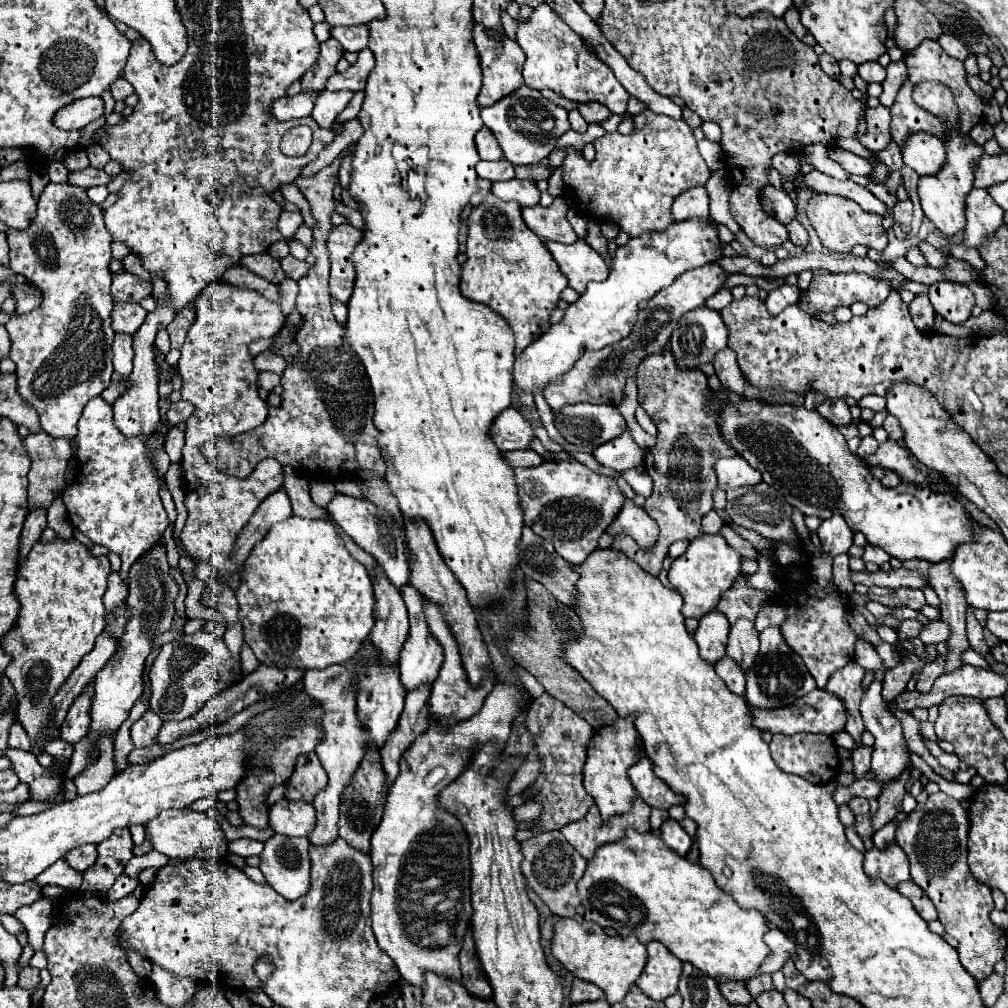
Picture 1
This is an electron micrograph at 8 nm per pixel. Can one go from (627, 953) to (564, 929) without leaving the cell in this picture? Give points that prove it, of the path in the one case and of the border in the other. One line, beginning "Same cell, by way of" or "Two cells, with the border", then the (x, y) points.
Same cell, by way of (605, 952)

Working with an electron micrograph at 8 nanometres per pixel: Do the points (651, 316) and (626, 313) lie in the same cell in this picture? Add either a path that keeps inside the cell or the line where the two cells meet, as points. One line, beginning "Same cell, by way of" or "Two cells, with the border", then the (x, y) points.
Two cells, with the border (588, 352), (602, 350), (605, 346), (615, 345), (619, 340), (630, 336), (633, 326), (635, 326), (635, 322), (638, 320), (638, 311)

